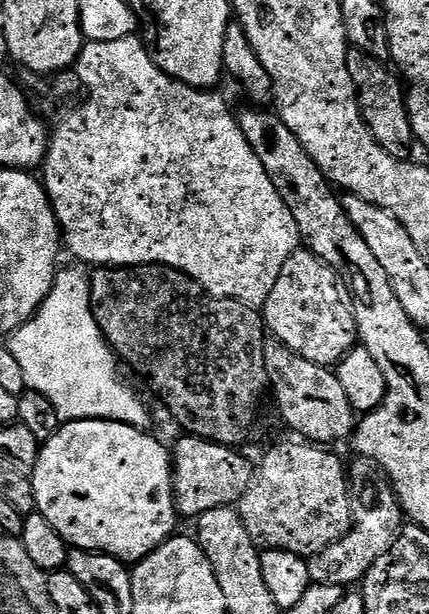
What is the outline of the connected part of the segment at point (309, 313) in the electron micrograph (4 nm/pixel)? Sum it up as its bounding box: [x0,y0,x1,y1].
[261,247,359,366]

